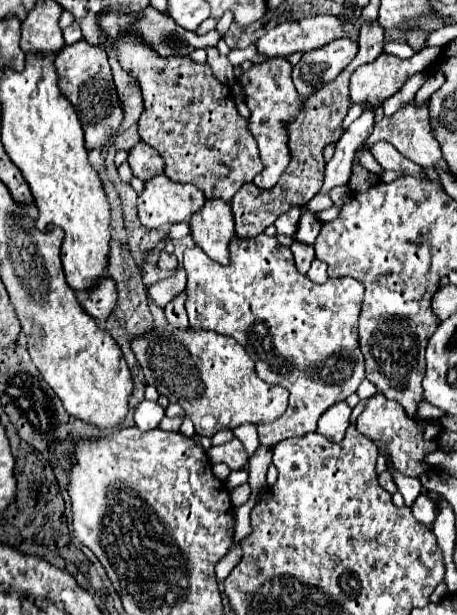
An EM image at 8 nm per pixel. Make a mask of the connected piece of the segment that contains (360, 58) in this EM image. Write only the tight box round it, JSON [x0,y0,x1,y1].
[231,22,383,238]

